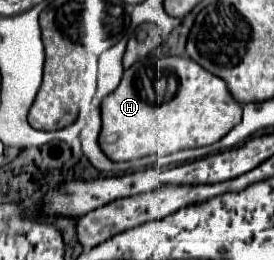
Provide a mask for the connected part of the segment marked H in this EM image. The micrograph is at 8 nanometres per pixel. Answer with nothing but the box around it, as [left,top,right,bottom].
[99,57,243,161]

